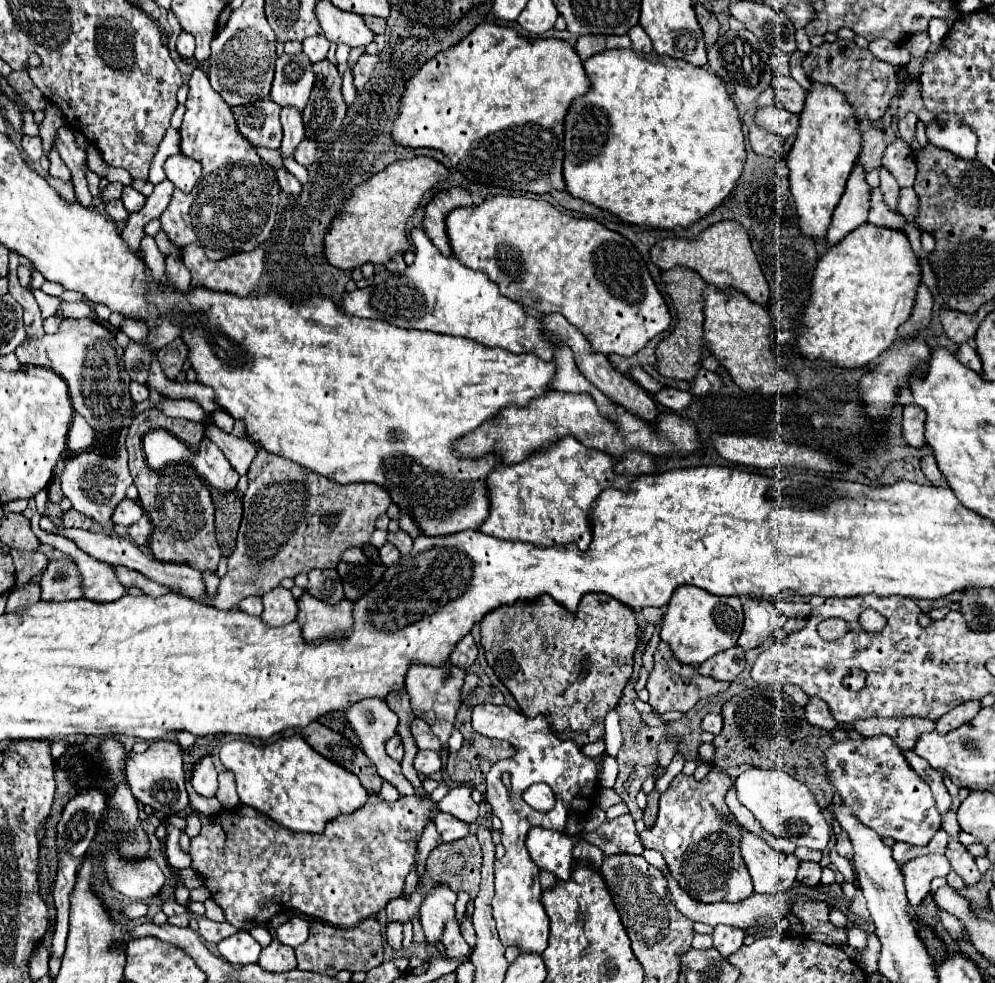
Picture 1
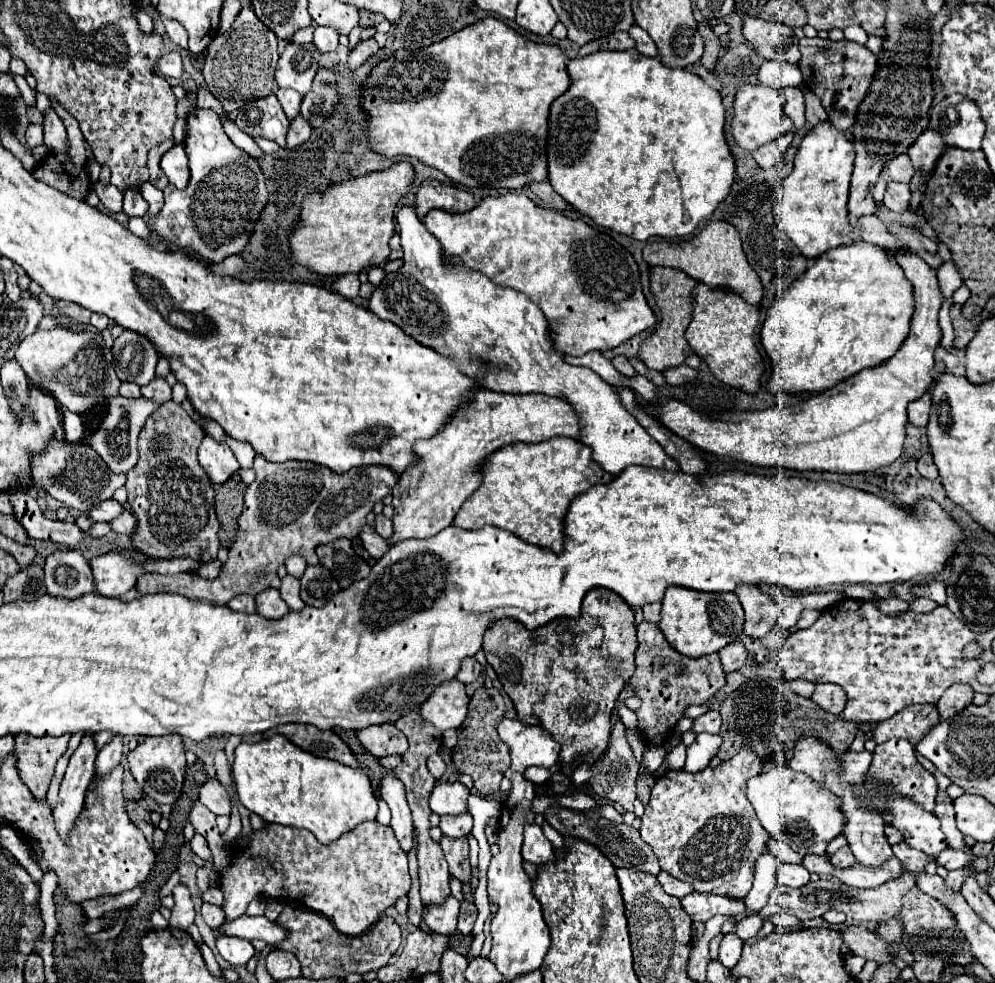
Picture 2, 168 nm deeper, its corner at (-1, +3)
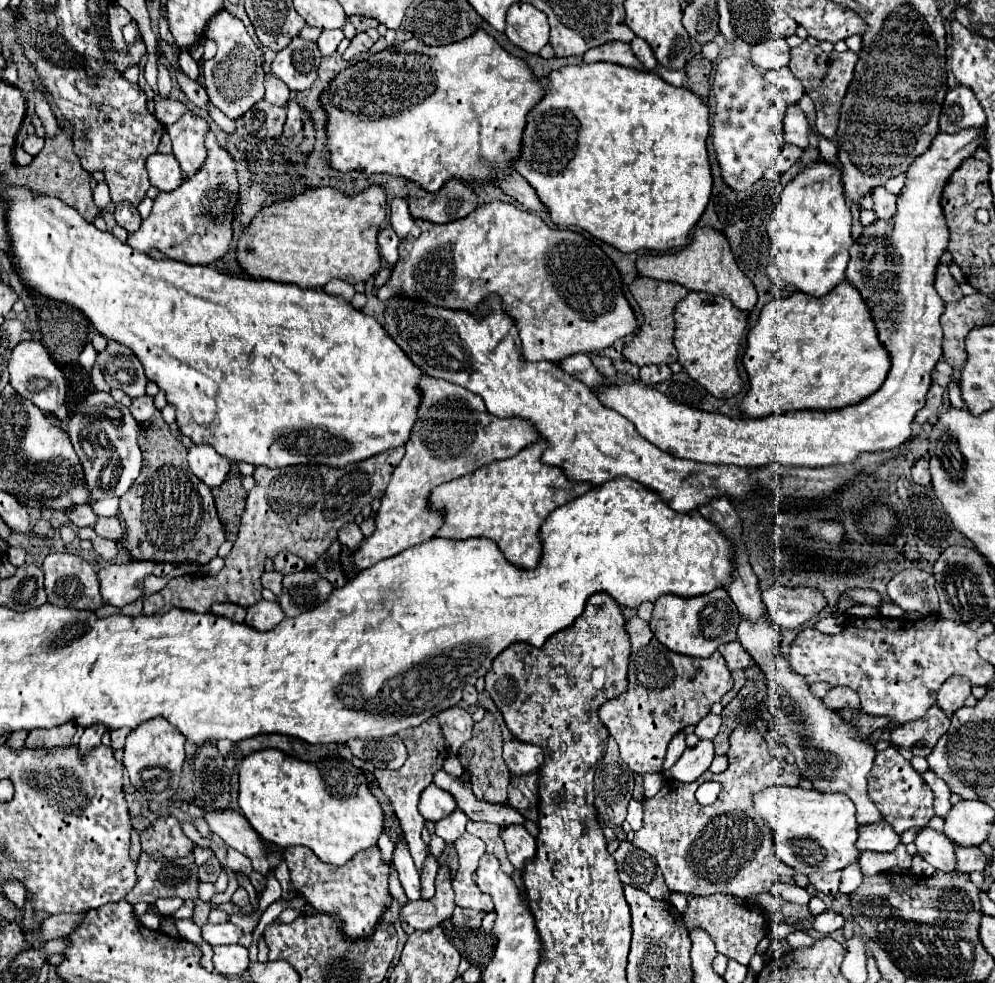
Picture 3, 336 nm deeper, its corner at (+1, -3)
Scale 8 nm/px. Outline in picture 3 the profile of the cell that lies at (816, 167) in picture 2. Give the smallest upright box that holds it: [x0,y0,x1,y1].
[766,162,854,298]

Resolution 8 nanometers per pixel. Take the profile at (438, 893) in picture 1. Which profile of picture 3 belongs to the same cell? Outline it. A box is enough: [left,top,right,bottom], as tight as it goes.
[374,716,446,870]

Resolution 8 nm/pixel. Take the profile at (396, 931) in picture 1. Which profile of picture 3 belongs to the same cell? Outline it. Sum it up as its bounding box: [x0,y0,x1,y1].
[389,864,408,906]

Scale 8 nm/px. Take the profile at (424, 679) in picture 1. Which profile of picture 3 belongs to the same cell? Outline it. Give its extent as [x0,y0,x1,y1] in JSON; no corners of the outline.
[438,706,474,754]

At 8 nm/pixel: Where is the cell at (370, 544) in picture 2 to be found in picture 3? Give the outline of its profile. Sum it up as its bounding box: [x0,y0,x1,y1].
[338,524,364,550]

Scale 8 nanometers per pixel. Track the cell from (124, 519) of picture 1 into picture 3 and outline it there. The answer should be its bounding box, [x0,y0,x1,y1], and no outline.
[64,504,98,528]

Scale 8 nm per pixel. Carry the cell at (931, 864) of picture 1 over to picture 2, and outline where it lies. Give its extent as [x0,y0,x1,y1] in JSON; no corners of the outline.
[936,848,976,870]

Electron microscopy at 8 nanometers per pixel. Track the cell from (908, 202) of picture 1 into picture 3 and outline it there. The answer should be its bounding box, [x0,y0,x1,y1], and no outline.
[872,188,896,218]

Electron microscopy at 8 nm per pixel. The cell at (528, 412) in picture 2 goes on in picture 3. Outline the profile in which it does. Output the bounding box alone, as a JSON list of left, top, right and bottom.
[352,376,540,570]

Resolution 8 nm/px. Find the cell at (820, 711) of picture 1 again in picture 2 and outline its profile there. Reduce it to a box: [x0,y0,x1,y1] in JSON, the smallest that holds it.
[812,684,846,714]

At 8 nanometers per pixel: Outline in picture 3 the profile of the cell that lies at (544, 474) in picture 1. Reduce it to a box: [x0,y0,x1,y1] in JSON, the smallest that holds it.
[430,440,592,570]

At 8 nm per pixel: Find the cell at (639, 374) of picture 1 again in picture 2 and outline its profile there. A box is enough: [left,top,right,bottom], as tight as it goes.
[612,356,638,376]

